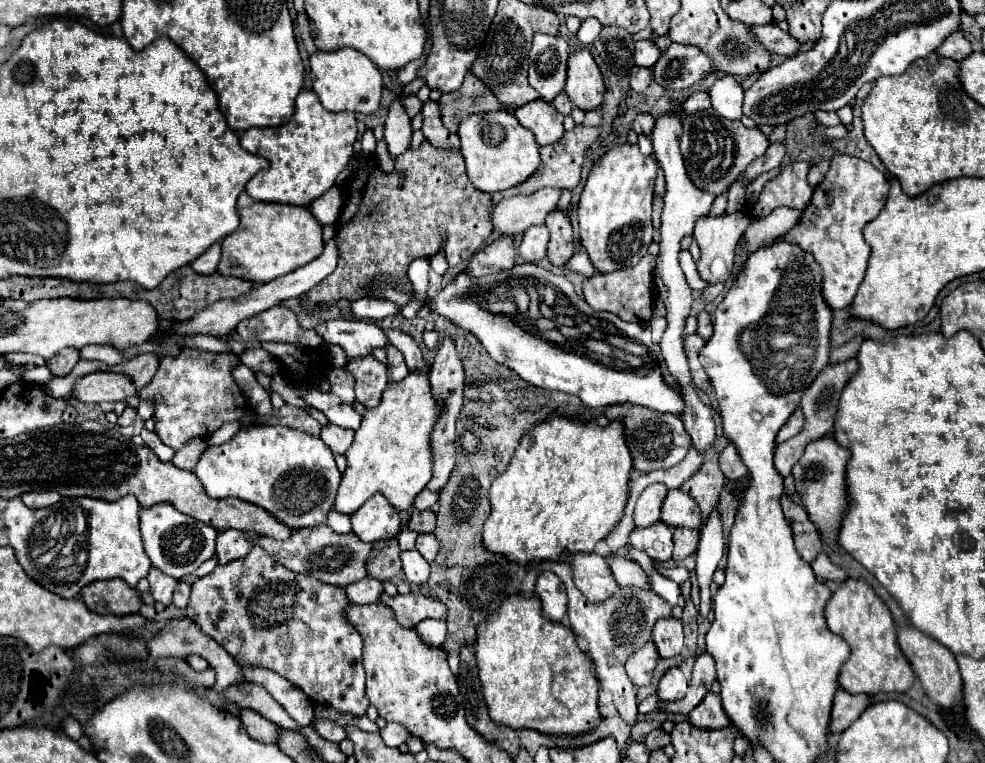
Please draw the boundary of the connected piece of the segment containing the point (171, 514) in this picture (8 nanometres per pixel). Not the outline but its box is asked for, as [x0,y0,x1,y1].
[140,504,218,580]

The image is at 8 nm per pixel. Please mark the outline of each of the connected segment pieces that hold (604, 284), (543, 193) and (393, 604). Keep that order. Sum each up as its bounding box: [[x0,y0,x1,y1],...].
[[584,254,654,322],[490,188,558,236],[382,594,448,628]]

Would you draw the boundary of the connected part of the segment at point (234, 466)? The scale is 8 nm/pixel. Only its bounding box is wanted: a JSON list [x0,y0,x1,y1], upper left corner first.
[194,424,342,528]

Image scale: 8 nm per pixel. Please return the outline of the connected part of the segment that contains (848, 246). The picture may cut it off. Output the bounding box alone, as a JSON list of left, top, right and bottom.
[784,154,888,310]

